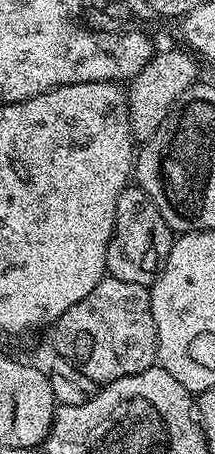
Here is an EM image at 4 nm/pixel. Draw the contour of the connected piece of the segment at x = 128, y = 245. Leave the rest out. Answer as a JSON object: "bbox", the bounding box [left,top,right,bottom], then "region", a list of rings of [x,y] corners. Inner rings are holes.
{"bbox":[105,183,175,286],"region":[[[130,183],[115,203],[115,227],[107,247],[105,268],[108,276],[123,283],[152,286],[167,263],[167,255],[175,240],[174,230],[163,219],[159,207],[136,184]]]}

